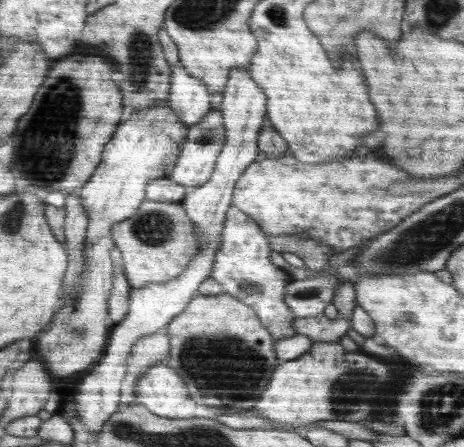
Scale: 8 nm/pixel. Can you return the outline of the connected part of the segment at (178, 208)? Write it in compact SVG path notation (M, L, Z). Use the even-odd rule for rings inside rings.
M144 200L132 218L113 226L119 262L131 288L144 288L154 282L165 284L179 278L189 268L201 250L202 242L186 213L182 202Z

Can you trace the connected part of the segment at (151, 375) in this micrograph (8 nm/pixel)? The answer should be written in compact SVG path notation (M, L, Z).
M168 361L160 362L158 366L154 365L153 368L154 370L148 371L136 385L138 402L162 418L198 418L198 414L206 414L206 410L202 410L202 403L198 403L194 398L190 400L184 381L169 366Z

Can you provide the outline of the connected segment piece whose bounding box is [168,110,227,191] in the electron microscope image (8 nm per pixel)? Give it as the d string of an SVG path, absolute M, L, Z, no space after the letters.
M211 110L198 124L189 127L188 140L182 145L181 156L178 157L177 164L174 165L173 172L168 177L172 182L182 184L189 191L204 185L213 176L217 158L220 156L222 148L225 148L226 140L224 116L220 111Z

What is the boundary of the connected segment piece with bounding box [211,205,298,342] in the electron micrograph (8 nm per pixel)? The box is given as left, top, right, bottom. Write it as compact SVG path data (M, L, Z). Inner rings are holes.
M230 205L222 227L221 242L215 254L211 278L221 283L226 294L253 308L258 319L266 322L266 326L270 326L269 334L274 334L274 342L294 337L297 334L294 322L298 317L284 303L286 284L293 280L293 277L290 272L275 266L270 261L273 250L258 223L246 213Z

